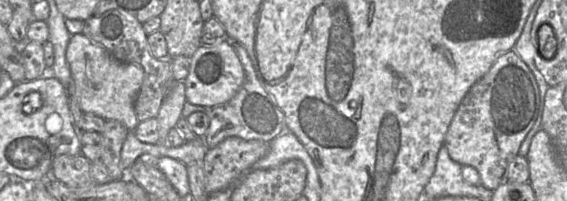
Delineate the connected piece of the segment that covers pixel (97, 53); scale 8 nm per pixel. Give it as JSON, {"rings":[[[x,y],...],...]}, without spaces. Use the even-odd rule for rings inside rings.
{"rings":[[[82,33],[71,36],[66,49],[66,60],[74,79],[80,110],[105,120],[119,121],[129,131],[133,131],[139,123],[134,103],[144,79],[143,69],[137,64],[116,59],[103,46]]]}

